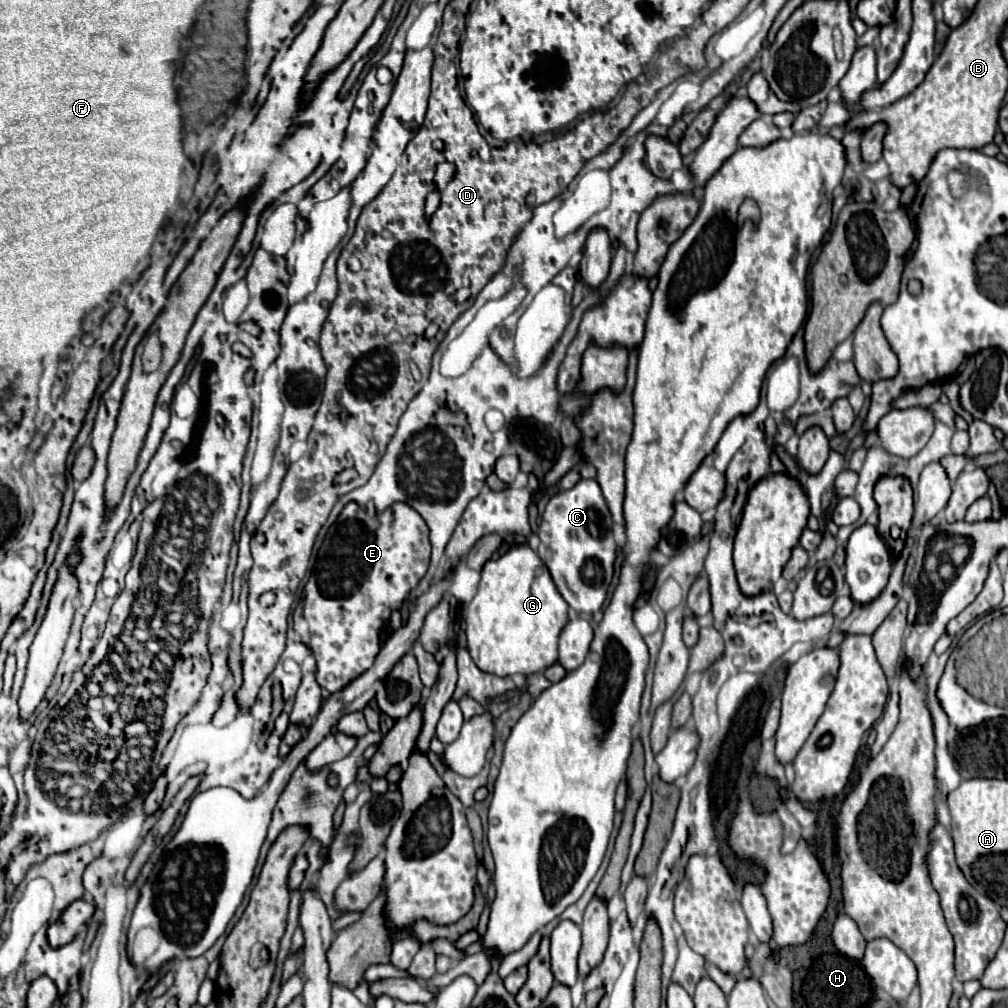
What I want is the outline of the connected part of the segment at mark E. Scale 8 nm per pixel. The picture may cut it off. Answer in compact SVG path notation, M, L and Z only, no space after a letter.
M350 501L336 523L328 529L318 553L318 563L304 587L304 599L294 609L294 631L302 637L318 663L316 681L328 693L340 691L352 679L362 675L380 651L380 631L388 625L390 613L400 609L408 593L426 575L430 563L430 531L424 519L408 503L398 501L392 507L376 513L372 519L364 507Z

